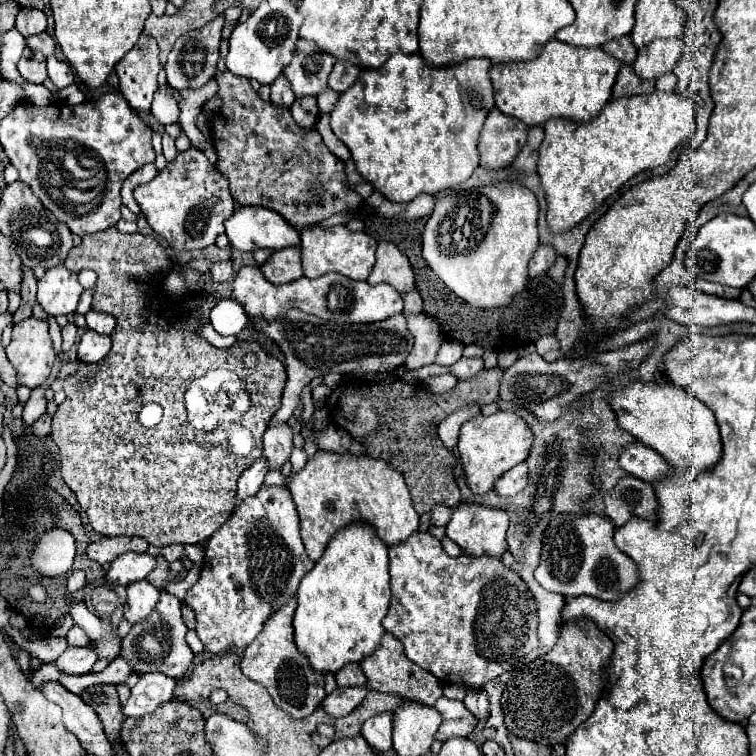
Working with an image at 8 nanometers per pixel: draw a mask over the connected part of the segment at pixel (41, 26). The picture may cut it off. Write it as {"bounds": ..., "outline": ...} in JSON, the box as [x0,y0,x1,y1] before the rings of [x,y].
{"bounds":[15,8,45,36],"outline":[[[21,8],[17,14],[17,22],[15,28],[25,36],[35,36],[39,32],[45,30],[45,14],[41,10],[33,10],[33,8]]]}

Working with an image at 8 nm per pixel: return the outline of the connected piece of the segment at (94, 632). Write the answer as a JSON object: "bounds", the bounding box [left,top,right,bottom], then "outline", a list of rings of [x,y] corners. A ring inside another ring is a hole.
{"bounds":[69,602,121,660],"outline":[[[85,602],[71,606],[69,614],[73,616],[75,624],[81,626],[89,636],[89,646],[95,648],[99,660],[115,660],[119,656],[121,638],[117,634],[117,624],[109,622],[109,618],[101,618],[95,612],[87,610]]]}

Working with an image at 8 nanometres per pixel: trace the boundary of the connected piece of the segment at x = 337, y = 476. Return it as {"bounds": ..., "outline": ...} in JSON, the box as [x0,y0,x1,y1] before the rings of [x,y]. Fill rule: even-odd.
{"bounds":[287,450,419,562],"outline":[[[317,450],[317,454],[307,460],[305,468],[293,474],[287,488],[301,518],[305,550],[313,562],[321,558],[331,536],[345,524],[353,524],[353,520],[367,520],[367,524],[375,526],[387,546],[405,542],[419,528],[419,514],[413,510],[401,472],[371,456]]]}

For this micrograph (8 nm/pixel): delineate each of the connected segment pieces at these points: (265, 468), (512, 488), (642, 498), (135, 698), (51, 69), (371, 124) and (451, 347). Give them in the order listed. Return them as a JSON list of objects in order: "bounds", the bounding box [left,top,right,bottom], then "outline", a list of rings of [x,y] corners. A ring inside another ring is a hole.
[{"bounds":[237,456,269,506],"outline":[[[261,456],[257,462],[253,462],[253,466],[249,466],[241,478],[239,478],[239,490],[237,490],[237,506],[253,496],[261,486],[263,486],[263,478],[269,472],[269,462],[265,460],[265,456]]]},{"bounds":[493,462,527,496],"outline":[[[521,462],[507,470],[503,476],[499,476],[493,488],[499,496],[515,496],[525,488],[525,484],[527,484],[527,462]]]},{"bounds":[603,476,657,528],"outline":[[[625,476],[617,482],[617,486],[603,498],[605,514],[619,528],[631,516],[639,516],[645,520],[657,520],[657,500],[653,486],[635,478]]]},{"bounds":[121,672,175,716],"outline":[[[161,672],[143,674],[141,680],[131,688],[129,700],[121,706],[123,716],[145,716],[153,712],[159,704],[173,698],[173,688],[175,680]]]},{"bounds":[47,56,75,88],"outline":[[[55,56],[47,58],[47,72],[49,72],[49,78],[53,80],[53,84],[57,88],[67,88],[69,84],[75,82],[75,76],[73,76],[69,64],[57,60]]]},{"bounds":[331,52,495,202],"outline":[[[393,52],[379,68],[363,68],[359,78],[355,80],[355,84],[341,92],[339,94],[339,100],[337,100],[337,106],[333,108],[331,112],[331,128],[333,132],[337,134],[337,138],[341,142],[345,142],[345,146],[349,148],[355,164],[357,164],[357,170],[369,180],[373,182],[373,186],[389,200],[393,202],[411,202],[415,196],[427,192],[427,194],[437,194],[441,190],[449,190],[449,188],[455,188],[459,186],[461,182],[465,182],[473,172],[475,168],[479,168],[479,150],[477,150],[477,142],[481,138],[481,132],[483,132],[483,124],[489,116],[489,112],[493,110],[495,106],[495,100],[493,100],[493,84],[491,84],[491,76],[489,76],[489,68],[491,68],[491,60],[489,58],[467,58],[463,62],[457,62],[457,66],[425,66],[425,60],[421,58],[421,54],[409,54],[409,52]]]},{"bounds":[435,340,463,366],"outline":[[[445,340],[439,348],[437,360],[435,364],[439,366],[453,366],[453,362],[457,362],[463,356],[463,344],[457,340]]]}]

